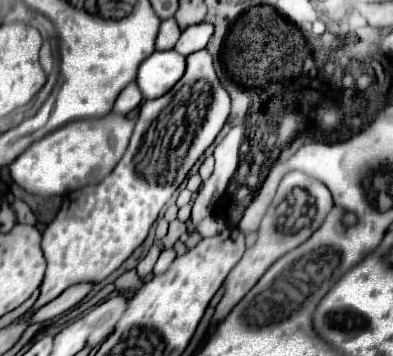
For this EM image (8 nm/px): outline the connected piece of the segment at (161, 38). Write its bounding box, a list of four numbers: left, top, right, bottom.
[156,18,180,50]

